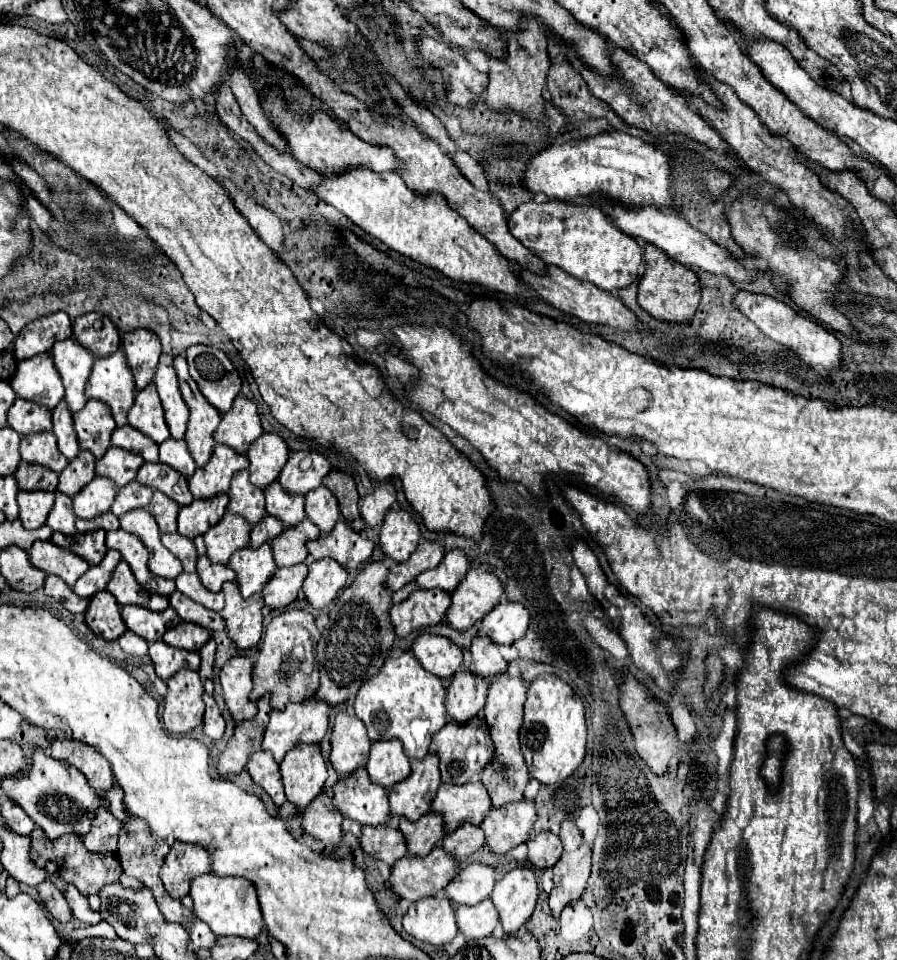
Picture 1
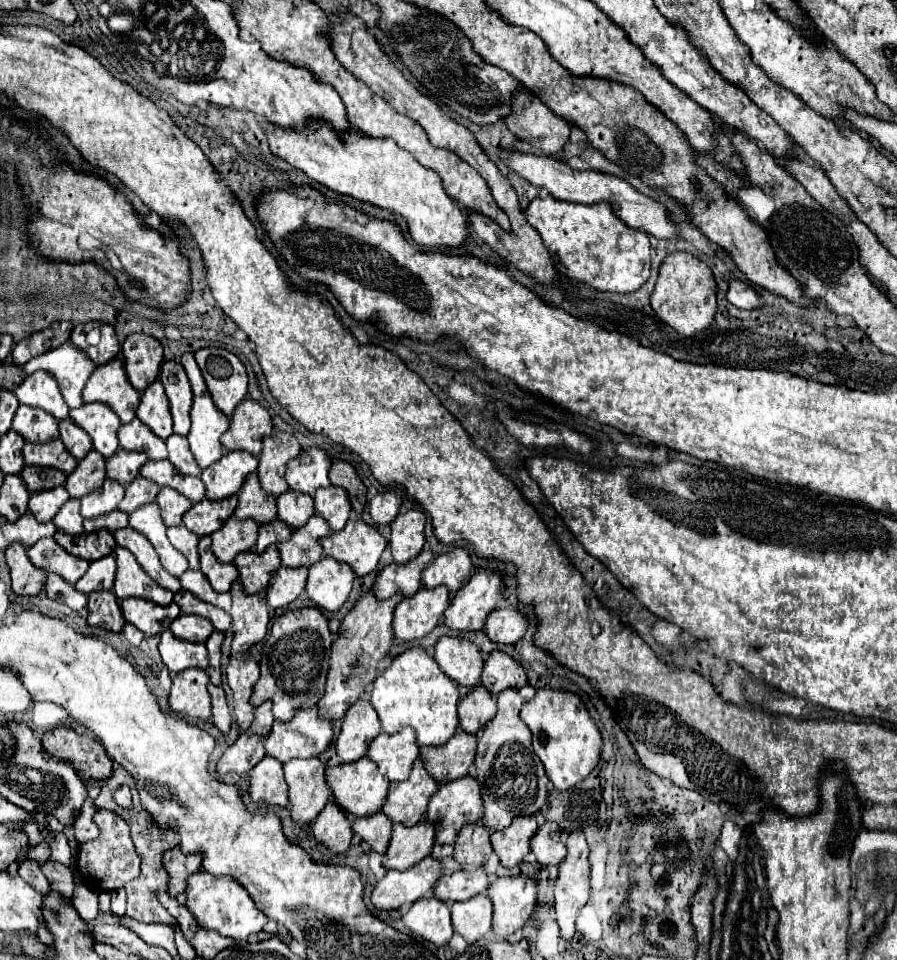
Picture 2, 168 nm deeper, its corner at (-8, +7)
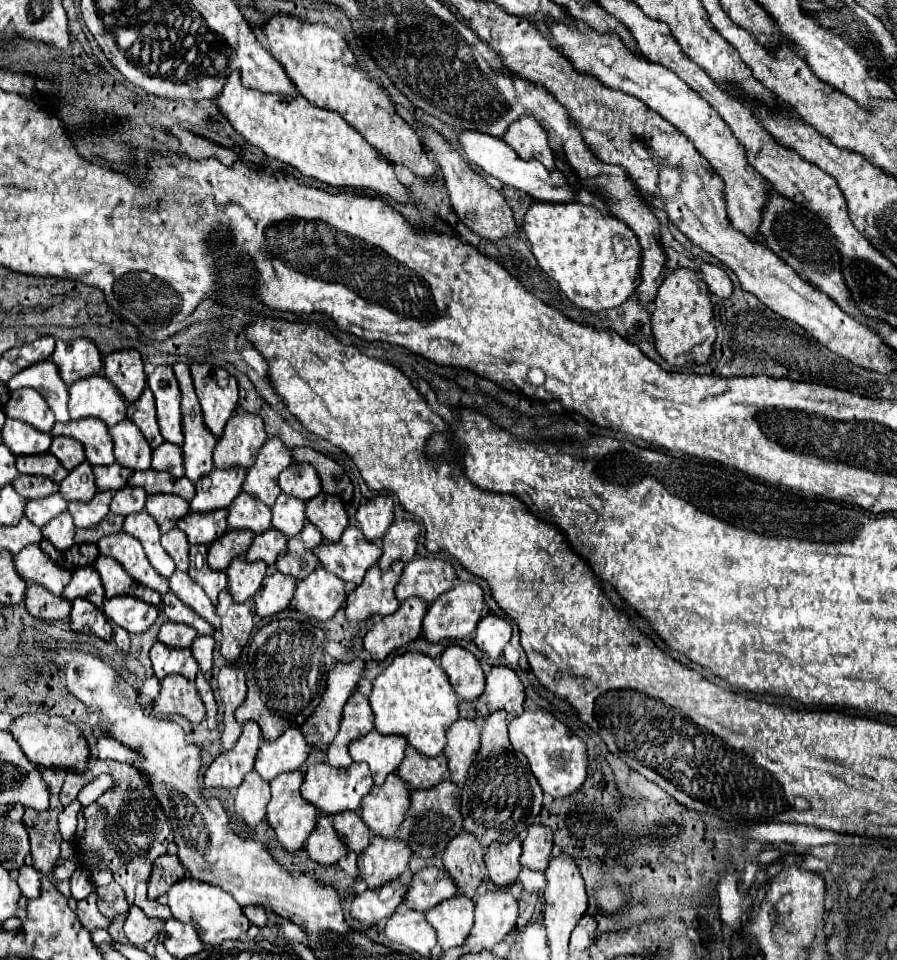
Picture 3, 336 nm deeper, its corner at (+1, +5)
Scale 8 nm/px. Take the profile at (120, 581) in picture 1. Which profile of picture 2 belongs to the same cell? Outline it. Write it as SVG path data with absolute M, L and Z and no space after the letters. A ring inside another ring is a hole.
M115 547L115 555L117 555L117 577L113 591L117 599L141 597L159 605L169 605L173 601L173 593L151 581L151 577L139 567L131 551Z

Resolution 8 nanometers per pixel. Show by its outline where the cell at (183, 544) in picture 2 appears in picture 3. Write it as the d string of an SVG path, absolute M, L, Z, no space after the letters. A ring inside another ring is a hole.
M172 529L170 533L162 535L162 547L164 551L174 559L176 569L188 571L188 541L186 535L180 529Z

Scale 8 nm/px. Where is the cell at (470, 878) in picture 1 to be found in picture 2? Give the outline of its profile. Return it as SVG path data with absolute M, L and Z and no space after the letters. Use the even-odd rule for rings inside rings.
M485 867L479 869L457 869L441 875L431 893L443 901L467 901L489 889L489 877Z

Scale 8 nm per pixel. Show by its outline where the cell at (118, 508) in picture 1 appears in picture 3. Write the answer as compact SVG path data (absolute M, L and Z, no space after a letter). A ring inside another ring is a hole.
M126 485L114 493L114 499L110 503L110 511L126 517L130 513L142 511L144 503L146 503L146 491Z

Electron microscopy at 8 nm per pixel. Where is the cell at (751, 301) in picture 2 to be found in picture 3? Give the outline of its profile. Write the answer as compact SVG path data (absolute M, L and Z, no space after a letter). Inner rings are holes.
M702 263L700 265L702 279L708 285L708 291L714 293L716 297L730 297L732 295L732 281L724 269L712 263Z

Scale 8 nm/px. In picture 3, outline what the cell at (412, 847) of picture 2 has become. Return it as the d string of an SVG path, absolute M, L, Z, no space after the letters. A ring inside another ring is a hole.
M372 837L370 845L358 855L360 879L366 881L368 889L378 889L406 871L410 855L412 851L406 841Z

